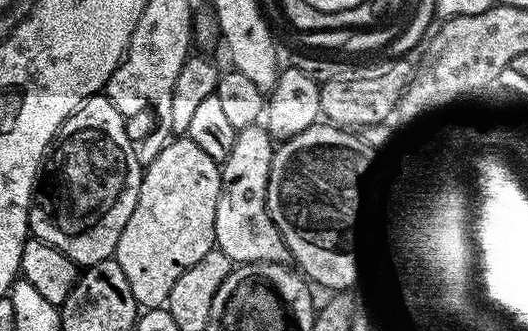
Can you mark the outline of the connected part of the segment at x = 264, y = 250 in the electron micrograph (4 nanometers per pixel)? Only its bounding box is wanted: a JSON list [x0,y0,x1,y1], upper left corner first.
[214,123,291,264]

